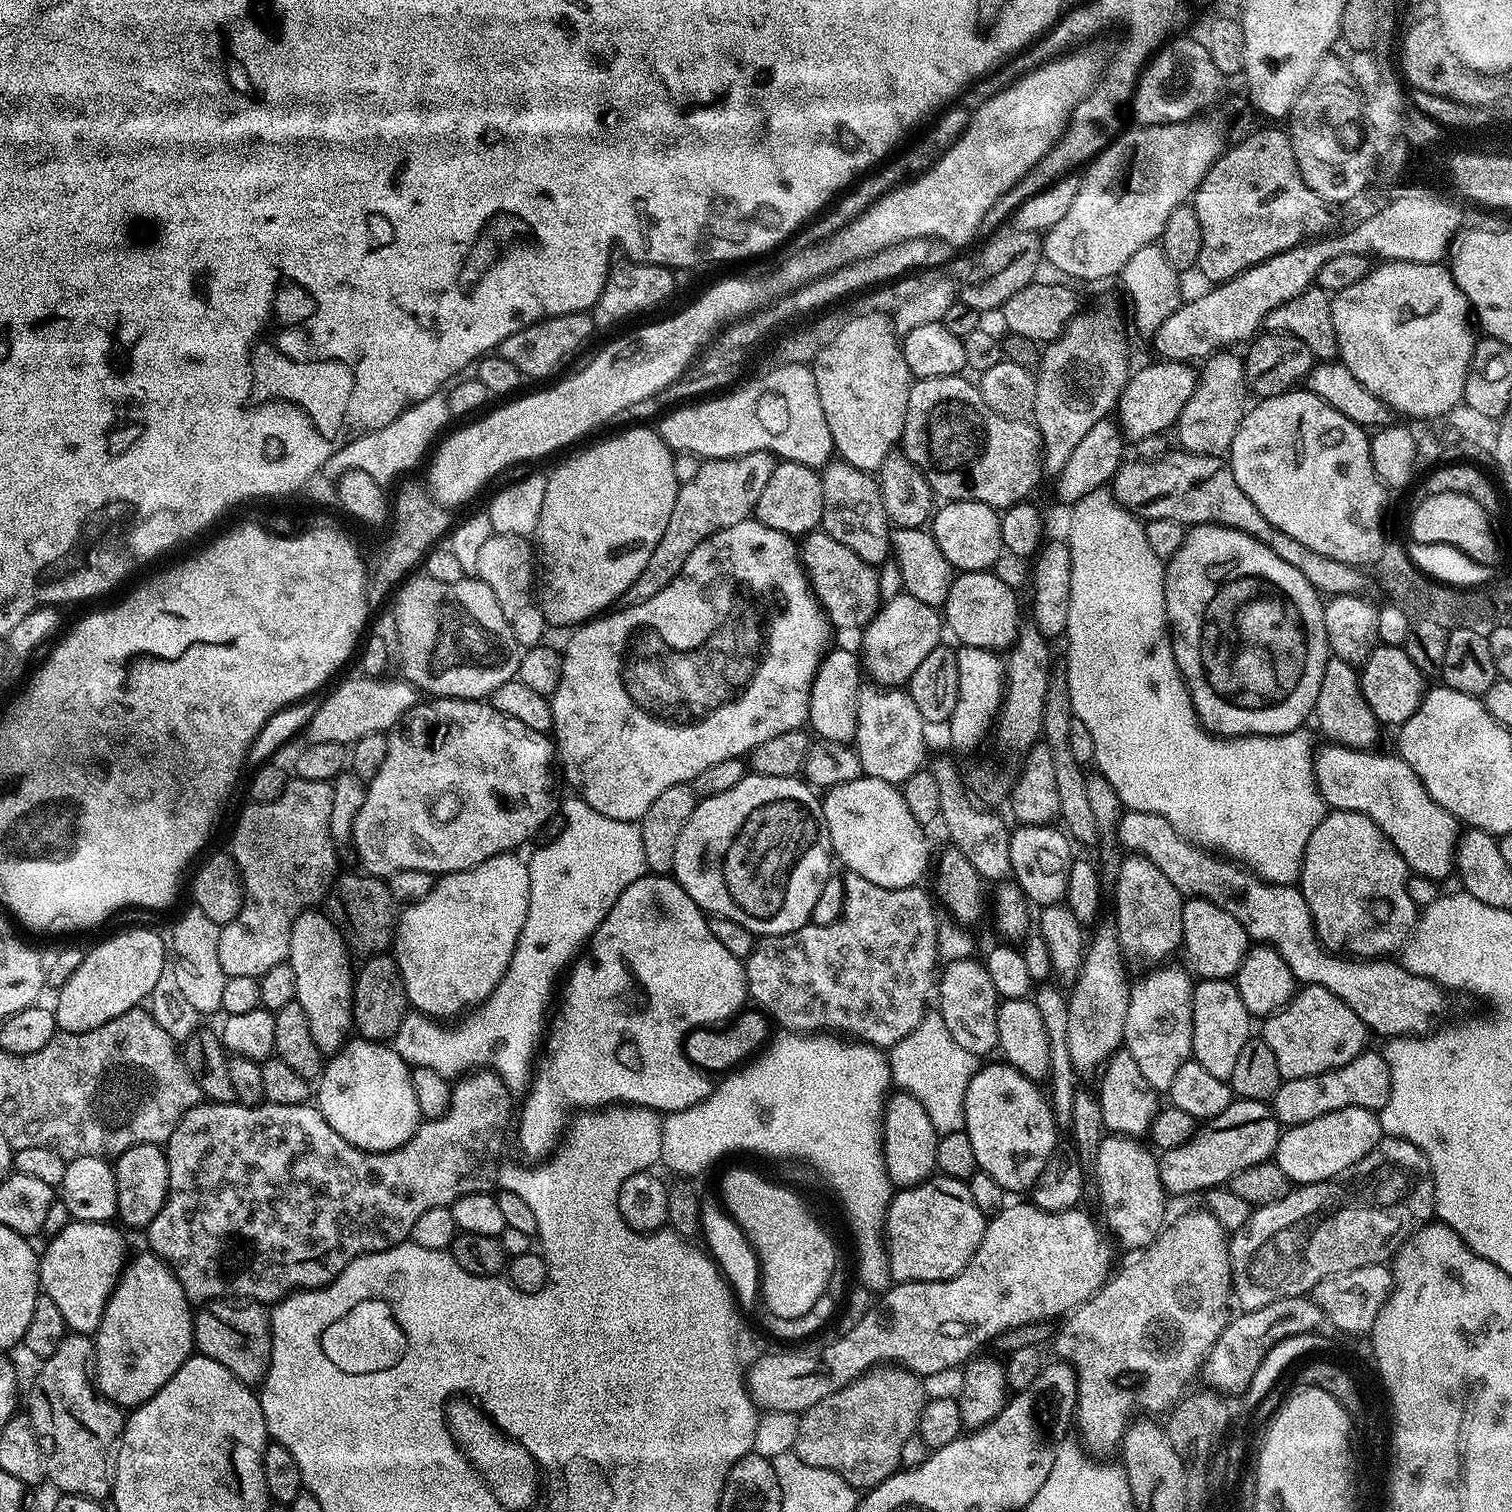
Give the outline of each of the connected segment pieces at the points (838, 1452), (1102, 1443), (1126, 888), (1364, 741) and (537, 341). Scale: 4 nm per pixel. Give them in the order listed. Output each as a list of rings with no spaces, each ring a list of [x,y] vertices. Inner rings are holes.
[[[875,1366],[868,1369],[842,1390],[822,1398],[822,1402],[814,1402],[814,1406],[799,1413],[800,1425],[794,1447],[796,1455],[808,1466],[829,1468],[838,1473],[857,1490],[875,1488],[901,1467],[902,1446],[906,1446],[906,1438],[916,1435],[918,1418],[922,1414],[926,1399],[924,1384],[921,1377],[903,1366]]]
[[[1202,1210],[1202,1212],[1188,1212],[1185,1214],[1185,1216],[1178,1217],[1177,1220],[1174,1221],[1172,1225],[1171,1224],[1172,1221],[1167,1226],[1161,1228],[1160,1234],[1159,1236],[1156,1237],[1156,1241],[1153,1242],[1153,1244],[1148,1245],[1147,1248],[1139,1249],[1139,1251],[1137,1251],[1135,1255],[1133,1255],[1136,1257],[1134,1257],[1133,1260],[1126,1261],[1125,1264],[1122,1265],[1121,1268],[1117,1270],[1117,1272],[1115,1269],[1114,1275],[1111,1278],[1105,1280],[1104,1285],[1102,1285],[1095,1292],[1095,1294],[1091,1298],[1089,1298],[1087,1302],[1085,1302],[1085,1304],[1082,1304],[1080,1305],[1079,1308],[1075,1309],[1075,1311],[1073,1311],[1071,1315],[1069,1315],[1067,1319],[1063,1321],[1063,1323],[1065,1322],[1065,1324],[1062,1326],[1061,1324],[1059,1325],[1058,1331],[1055,1333],[1054,1343],[1056,1342],[1056,1352],[1058,1355],[1060,1355],[1057,1357],[1059,1357],[1061,1361],[1071,1364],[1072,1367],[1076,1369],[1076,1396],[1078,1399],[1078,1403],[1082,1405],[1082,1414],[1081,1416],[1078,1417],[1078,1428],[1092,1428],[1092,1432],[1100,1432],[1100,1436],[1098,1436],[1098,1438],[1090,1438],[1089,1440],[1087,1440],[1087,1443],[1091,1445],[1093,1449],[1098,1450],[1102,1448],[1112,1448],[1112,1447],[1114,1447],[1115,1449],[1117,1445],[1121,1443],[1121,1440],[1124,1437],[1125,1429],[1130,1422],[1130,1417],[1128,1418],[1128,1415],[1131,1414],[1132,1407],[1134,1407],[1136,1404],[1136,1392],[1132,1388],[1144,1388],[1144,1404],[1148,1408],[1154,1407],[1155,1404],[1159,1402],[1160,1392],[1164,1396],[1172,1396],[1171,1398],[1179,1397],[1181,1395],[1180,1387],[1182,1387],[1183,1384],[1186,1383],[1187,1380],[1191,1378],[1192,1374],[1195,1371],[1197,1373],[1201,1369],[1202,1363],[1207,1357],[1209,1350],[1214,1346],[1214,1342],[1217,1340],[1217,1338],[1219,1338],[1219,1336],[1222,1334],[1222,1330],[1224,1329],[1224,1327],[1227,1326],[1229,1322],[1230,1311],[1228,1312],[1228,1300],[1230,1304],[1230,1297],[1233,1295],[1233,1290],[1232,1290],[1232,1263],[1230,1262],[1230,1258],[1228,1257],[1229,1237],[1226,1235],[1226,1231],[1224,1230],[1222,1225],[1219,1224],[1218,1218],[1212,1216],[1212,1213],[1210,1213],[1210,1211],[1208,1210]]]
[[[1128,854],[1121,859],[1120,869],[1114,881],[1116,887],[1116,917],[1114,923],[1116,932],[1120,936],[1120,947],[1125,953],[1141,956],[1144,960],[1156,960],[1158,962],[1162,956],[1168,955],[1176,948],[1179,949],[1184,943],[1184,935],[1182,934],[1182,910],[1184,909],[1185,897],[1181,896],[1180,891],[1174,886],[1174,882],[1170,882],[1170,878],[1166,878],[1166,874],[1162,874],[1162,870],[1158,870],[1158,866],[1154,866],[1154,862],[1150,862],[1150,858],[1139,854]]]
[[[1331,657],[1323,671],[1322,683],[1315,698],[1313,719],[1328,738],[1328,742],[1340,747],[1367,751],[1375,744],[1382,731],[1379,720],[1362,694],[1359,675],[1353,665]]]
[[[571,312],[565,316],[550,316],[536,324],[510,334],[499,346],[498,354],[513,366],[518,366],[521,377],[544,380],[552,376],[594,333],[592,317],[588,312]]]

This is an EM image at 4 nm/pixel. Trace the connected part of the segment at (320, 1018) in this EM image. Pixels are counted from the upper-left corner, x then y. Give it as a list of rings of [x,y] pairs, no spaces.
[[[305,910],[293,922],[286,963],[294,970],[294,978],[298,978],[296,1000],[302,1006],[302,1010],[306,1010],[306,1022],[310,1022],[310,1034],[314,1042],[320,1047],[321,1053],[335,1054],[344,1047],[349,1039],[348,1031],[351,1033],[354,1028],[352,1018],[354,967],[352,968],[351,962],[348,961],[350,959],[348,945],[340,937],[340,931],[336,925],[323,911],[316,911],[320,910]]]

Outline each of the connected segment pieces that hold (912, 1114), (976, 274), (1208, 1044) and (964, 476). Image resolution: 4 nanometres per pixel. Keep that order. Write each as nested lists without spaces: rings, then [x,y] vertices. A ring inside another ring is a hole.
[[[897,1091],[887,1097],[884,1106],[884,1161],[888,1177],[897,1189],[912,1188],[936,1172],[934,1150],[937,1139],[934,1122],[930,1122],[930,1114],[922,1110],[922,1102],[909,1092]]]
[[[1008,231],[992,239],[981,252],[978,260],[958,288],[958,298],[982,314],[987,310],[1003,307],[1018,290],[1035,281],[1039,264],[1043,259],[1043,239],[1036,232]]]
[[[1231,979],[1200,980],[1192,990],[1191,1059],[1198,1061],[1209,1074],[1214,1074],[1214,1078],[1231,1081],[1234,1074],[1234,1062],[1238,1058],[1242,1046],[1246,1046],[1246,1042],[1253,1035],[1252,1024],[1254,1024],[1253,1017],[1249,1016],[1236,985]]]
[[[963,375],[943,376],[913,383],[910,402],[906,402],[902,454],[923,474],[941,501],[969,500],[997,510],[1007,510],[1013,504],[1027,501],[1042,477],[1040,432],[1035,423],[1027,419],[1007,420],[994,414],[994,410],[982,402],[979,387],[964,379]]]

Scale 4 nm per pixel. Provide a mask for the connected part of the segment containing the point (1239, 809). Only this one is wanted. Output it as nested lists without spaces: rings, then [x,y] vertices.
[[[1109,491],[1092,492],[1085,500],[1078,500],[1071,505],[1072,517],[1068,520],[1068,536],[1066,543],[1070,550],[1070,614],[1066,633],[1067,685],[1070,686],[1070,702],[1075,719],[1090,730],[1090,738],[1094,742],[1092,760],[1096,764],[1095,771],[1114,786],[1121,805],[1134,812],[1158,814],[1170,822],[1170,826],[1184,839],[1189,840],[1197,848],[1203,848],[1213,854],[1219,854],[1241,866],[1247,865],[1255,875],[1274,884],[1292,884],[1297,879],[1304,861],[1306,842],[1310,842],[1310,834],[1322,822],[1326,814],[1326,805],[1320,797],[1320,789],[1316,787],[1316,766],[1314,763],[1314,747],[1312,736],[1308,730],[1297,730],[1278,734],[1277,736],[1217,736],[1208,731],[1200,719],[1196,717],[1196,707],[1192,704],[1192,696],[1184,676],[1176,664],[1172,653],[1172,637],[1164,597],[1165,561],[1159,560],[1150,550],[1150,542],[1146,542],[1144,524],[1131,512],[1125,511],[1117,504]]]

